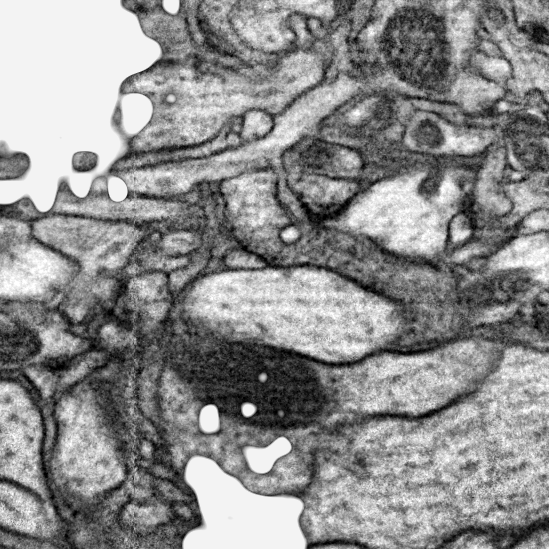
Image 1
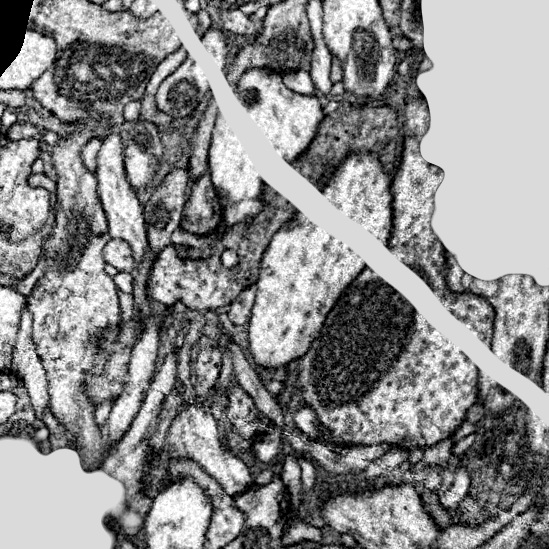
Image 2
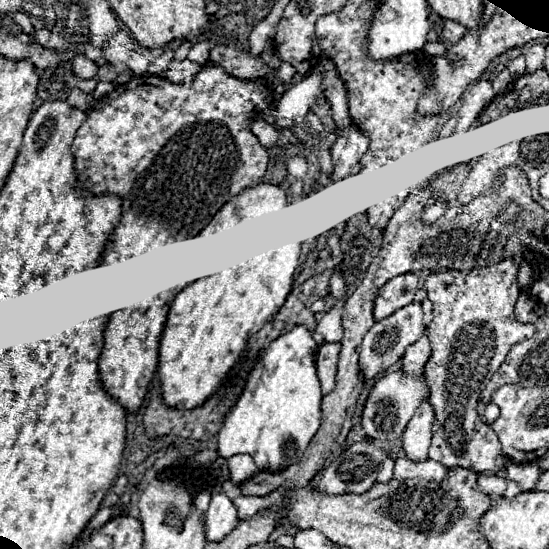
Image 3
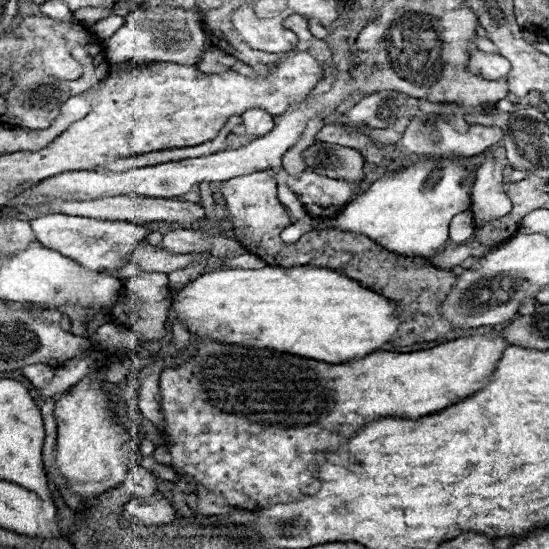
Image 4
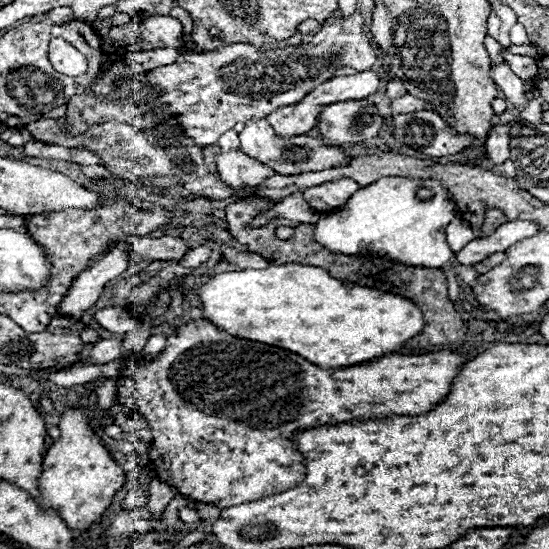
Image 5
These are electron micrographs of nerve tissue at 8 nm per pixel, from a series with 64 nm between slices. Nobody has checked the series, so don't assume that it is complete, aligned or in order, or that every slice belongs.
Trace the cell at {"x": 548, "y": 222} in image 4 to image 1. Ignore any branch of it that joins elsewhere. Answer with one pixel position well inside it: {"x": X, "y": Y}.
{"x": 541, "y": 220}

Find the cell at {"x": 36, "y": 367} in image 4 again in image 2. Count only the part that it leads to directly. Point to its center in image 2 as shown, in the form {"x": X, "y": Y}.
{"x": 296, "y": 531}

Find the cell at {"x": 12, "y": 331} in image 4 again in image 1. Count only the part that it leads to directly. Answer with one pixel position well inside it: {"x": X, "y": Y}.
{"x": 1, "y": 341}

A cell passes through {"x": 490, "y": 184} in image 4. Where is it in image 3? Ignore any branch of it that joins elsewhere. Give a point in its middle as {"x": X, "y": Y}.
{"x": 315, "y": 544}

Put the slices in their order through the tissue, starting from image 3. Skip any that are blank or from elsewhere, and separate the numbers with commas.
3, 5, 2, 1, 4

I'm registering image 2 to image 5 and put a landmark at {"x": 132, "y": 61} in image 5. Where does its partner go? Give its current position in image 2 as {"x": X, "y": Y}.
{"x": 19, "y": 348}

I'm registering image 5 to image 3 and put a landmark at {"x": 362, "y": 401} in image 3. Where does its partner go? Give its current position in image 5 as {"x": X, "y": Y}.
{"x": 350, "y": 148}

